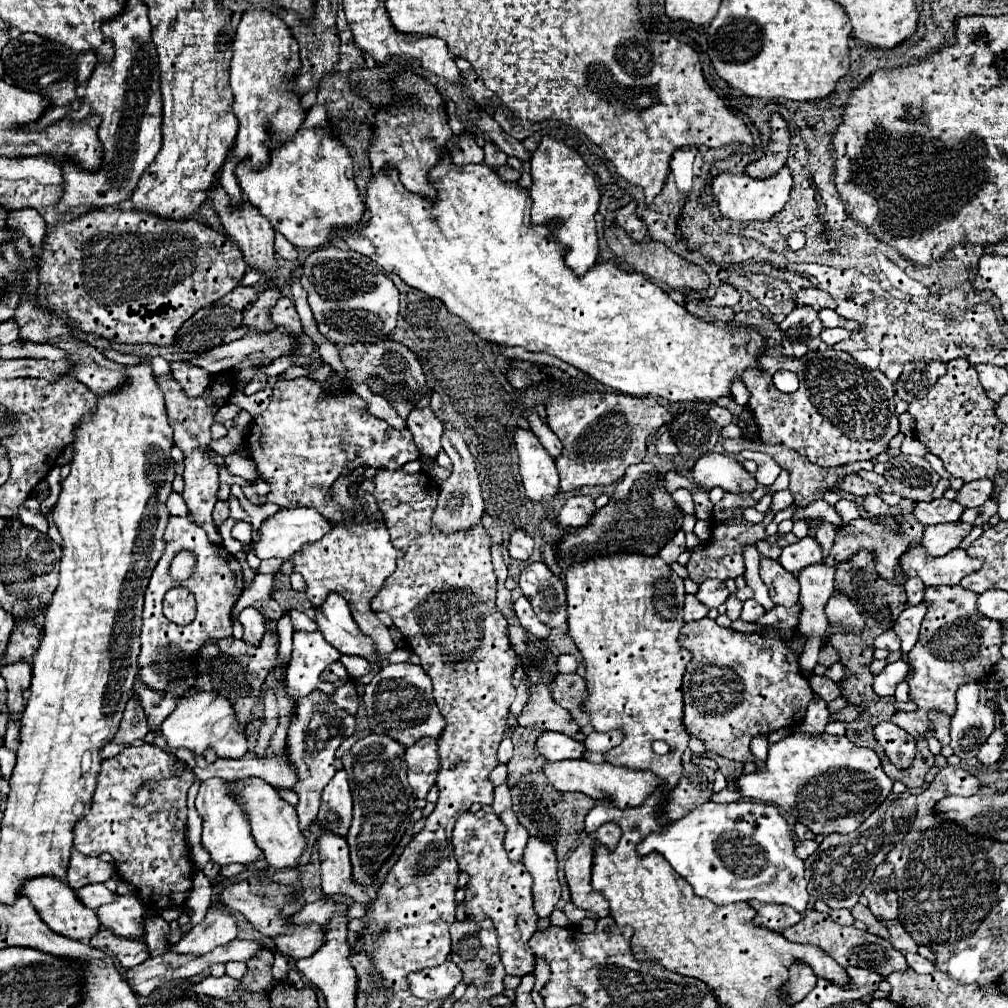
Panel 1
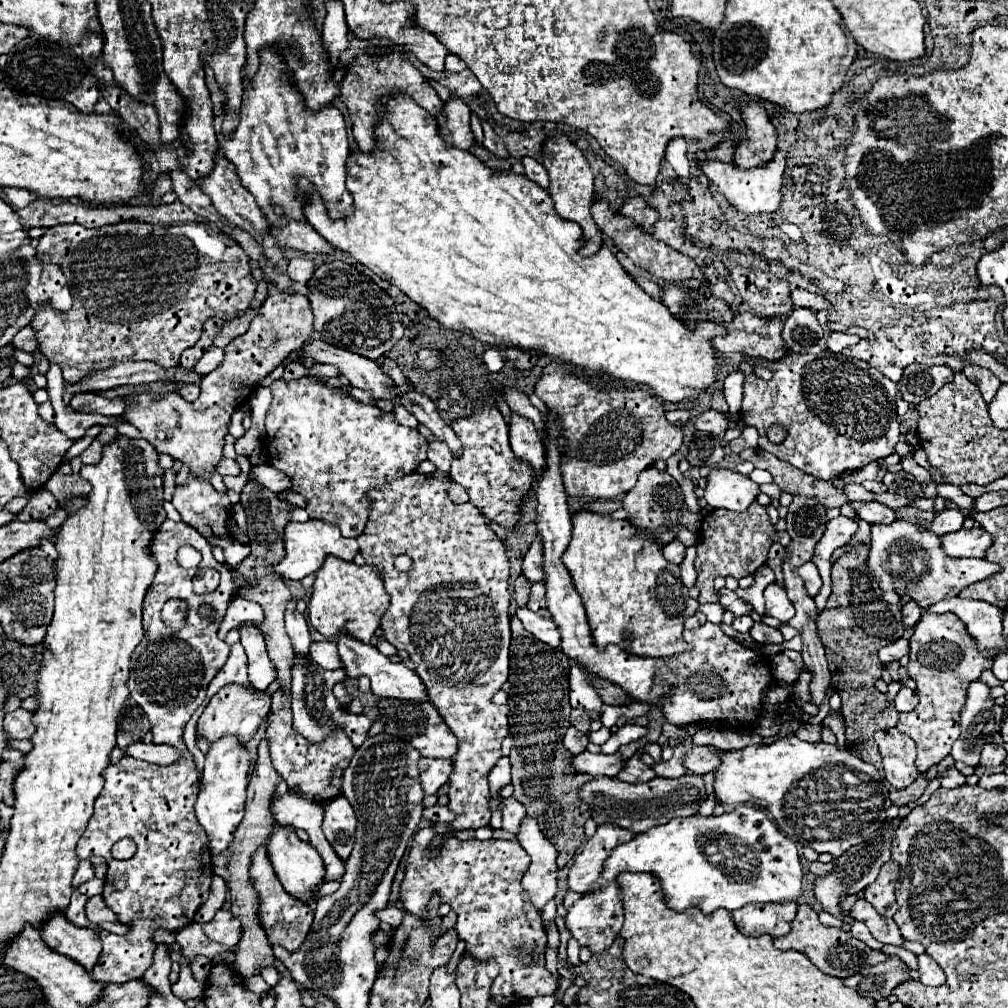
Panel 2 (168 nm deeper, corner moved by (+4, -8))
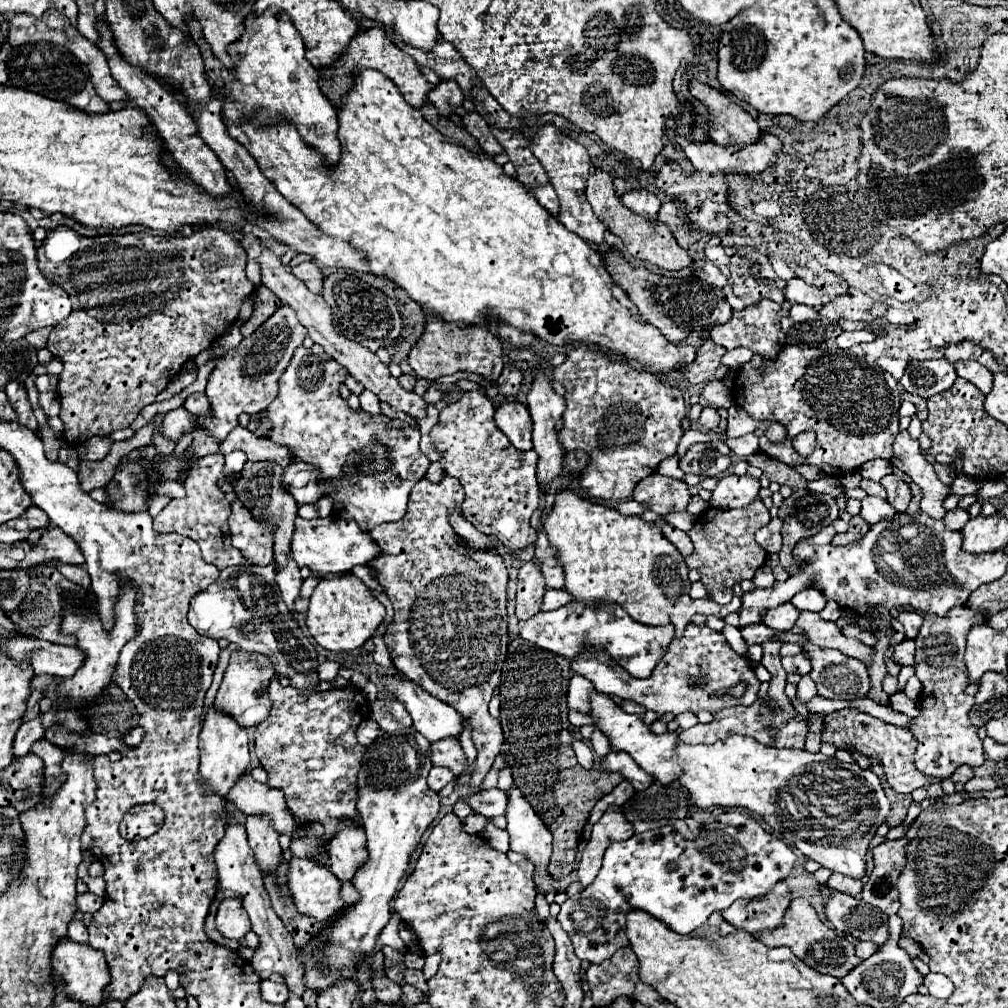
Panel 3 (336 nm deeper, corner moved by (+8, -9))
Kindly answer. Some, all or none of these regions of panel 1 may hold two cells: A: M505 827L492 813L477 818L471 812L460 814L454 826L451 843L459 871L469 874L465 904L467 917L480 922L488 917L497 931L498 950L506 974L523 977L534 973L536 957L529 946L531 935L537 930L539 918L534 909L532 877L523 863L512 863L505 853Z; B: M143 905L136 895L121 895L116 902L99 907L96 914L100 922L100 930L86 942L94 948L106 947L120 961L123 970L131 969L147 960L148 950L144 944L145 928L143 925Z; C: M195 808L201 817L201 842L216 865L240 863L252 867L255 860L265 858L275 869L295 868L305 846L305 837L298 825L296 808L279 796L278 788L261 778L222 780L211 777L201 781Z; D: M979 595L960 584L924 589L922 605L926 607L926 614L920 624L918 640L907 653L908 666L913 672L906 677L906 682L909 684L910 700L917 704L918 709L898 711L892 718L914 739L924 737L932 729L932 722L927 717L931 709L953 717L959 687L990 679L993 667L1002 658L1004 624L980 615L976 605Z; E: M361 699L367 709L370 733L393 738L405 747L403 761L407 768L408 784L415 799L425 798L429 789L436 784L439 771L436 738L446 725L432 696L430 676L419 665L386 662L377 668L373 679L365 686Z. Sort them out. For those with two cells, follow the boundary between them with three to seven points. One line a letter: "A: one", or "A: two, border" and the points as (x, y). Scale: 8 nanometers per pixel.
A: one
B: two, border (101, 928), (108, 929), (119, 937), (143, 941)
C: two, border (228, 781), (227, 784), (231, 796), (246, 818), (252, 838), (261, 851), (262, 856)
D: one
E: two, border (435, 739), (430, 736), (423, 736), (405, 747)

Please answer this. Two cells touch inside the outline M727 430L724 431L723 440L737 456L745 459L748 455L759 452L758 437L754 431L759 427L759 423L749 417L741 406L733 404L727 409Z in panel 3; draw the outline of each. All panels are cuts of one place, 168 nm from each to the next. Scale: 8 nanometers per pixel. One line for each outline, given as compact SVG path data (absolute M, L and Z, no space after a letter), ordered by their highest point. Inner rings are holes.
M733 404L732 407L727 409L729 413L727 417L727 430L722 434L726 438L736 438L742 437L742 435L747 435L747 433L754 432L759 423L755 423L755 420L749 417L749 414L746 413L741 406Z
M754 432L736 438L723 437L723 440L729 446L731 452L737 456L741 456L742 459L759 452L758 437L754 435Z

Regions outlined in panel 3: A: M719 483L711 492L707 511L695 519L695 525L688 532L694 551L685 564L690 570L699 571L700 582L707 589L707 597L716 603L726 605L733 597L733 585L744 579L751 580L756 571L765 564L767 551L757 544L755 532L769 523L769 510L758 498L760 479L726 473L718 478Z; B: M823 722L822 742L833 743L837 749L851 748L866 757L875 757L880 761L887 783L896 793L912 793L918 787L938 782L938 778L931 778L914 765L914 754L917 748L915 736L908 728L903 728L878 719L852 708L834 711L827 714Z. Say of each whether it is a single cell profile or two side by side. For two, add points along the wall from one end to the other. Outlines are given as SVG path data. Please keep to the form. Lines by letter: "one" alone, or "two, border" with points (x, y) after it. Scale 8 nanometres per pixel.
A: two, border (757, 498), (740, 508), (710, 507)
B: one

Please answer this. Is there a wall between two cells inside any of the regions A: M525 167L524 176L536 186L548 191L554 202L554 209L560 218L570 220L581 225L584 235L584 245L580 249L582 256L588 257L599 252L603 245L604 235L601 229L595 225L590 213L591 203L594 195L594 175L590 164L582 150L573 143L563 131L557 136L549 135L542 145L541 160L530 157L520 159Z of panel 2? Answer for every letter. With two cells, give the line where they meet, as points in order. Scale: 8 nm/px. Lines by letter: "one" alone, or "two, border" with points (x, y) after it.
A: two, border (541, 160), (548, 173), (548, 190)

